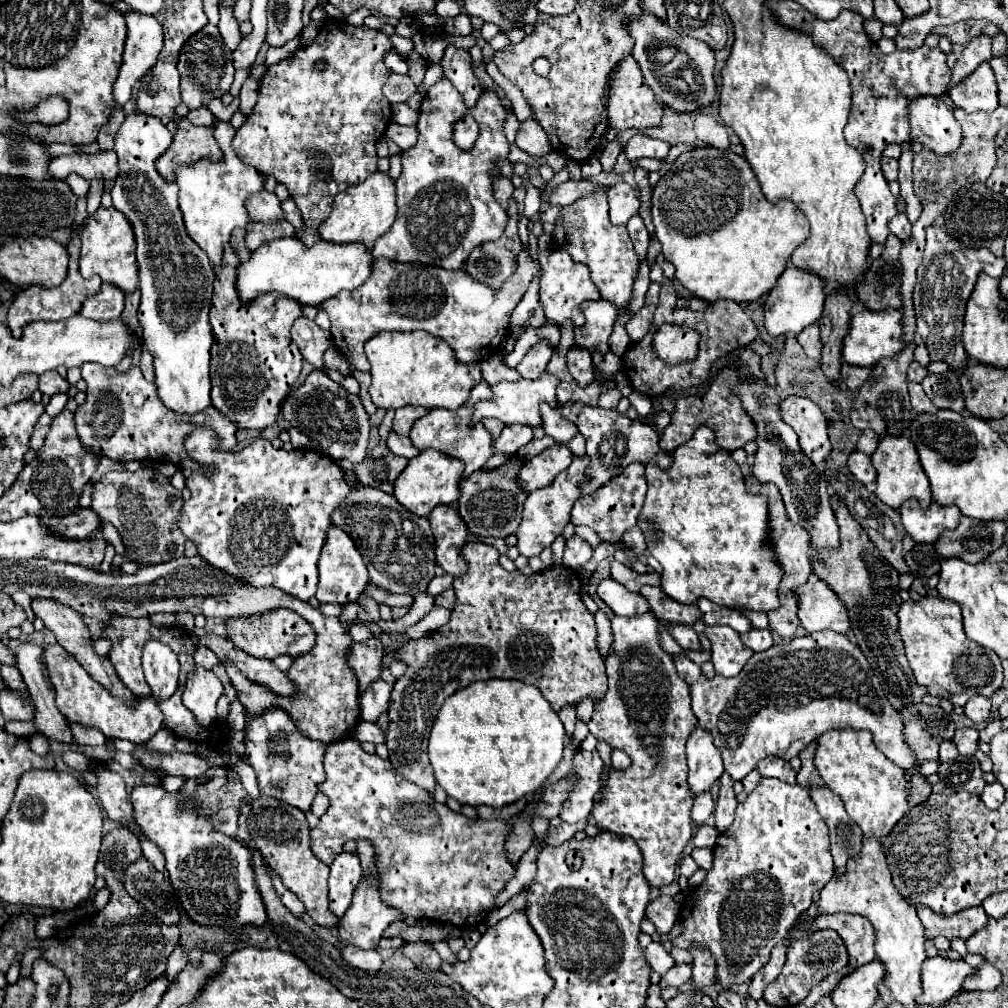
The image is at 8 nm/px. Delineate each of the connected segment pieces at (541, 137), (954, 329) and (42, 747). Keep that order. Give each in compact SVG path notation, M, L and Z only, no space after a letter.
M527 119L521 123L515 145L533 157L541 157L551 151L551 145L547 141L547 133L543 131L543 127L535 119Z
M937 225L927 229L927 247L923 253L923 263L917 269L917 285L913 289L917 339L921 339L929 349L931 361L945 361L953 373L963 373L969 365L969 357L961 343L961 329L965 305L979 273L987 273L993 279L999 279L1001 275L1007 275L1007 265L989 249L963 249L959 243L947 237L945 229Z
M39 733L31 735L29 745L31 745L31 749L33 749L37 755L45 755L45 751L49 751L49 743L47 743L47 739L45 739L43 735L39 735Z

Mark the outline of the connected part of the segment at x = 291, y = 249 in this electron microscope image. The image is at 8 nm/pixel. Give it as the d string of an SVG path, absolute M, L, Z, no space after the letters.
M283 237L279 241L271 241L257 251L251 253L251 259L239 265L237 273L237 289L243 299L257 297L259 293L279 291L301 305L319 307L327 297L333 297L341 289L357 289L369 277L373 269L375 257L363 243L337 245L329 241L321 241L313 247L307 247L301 239Z

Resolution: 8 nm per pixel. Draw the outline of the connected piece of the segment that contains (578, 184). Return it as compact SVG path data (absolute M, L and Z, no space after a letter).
M581 179L581 181L565 181L561 185L557 185L549 197L549 203L557 203L557 205L571 205L575 203L577 199L581 197L587 197L595 191L595 185L593 181L587 181L587 179Z

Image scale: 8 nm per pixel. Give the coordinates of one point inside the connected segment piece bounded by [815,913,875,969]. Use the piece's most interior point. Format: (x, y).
(858, 933)

